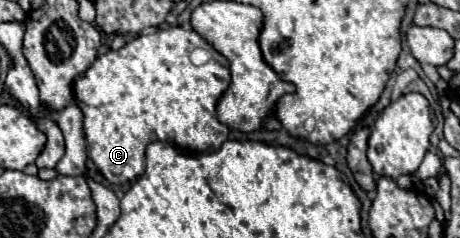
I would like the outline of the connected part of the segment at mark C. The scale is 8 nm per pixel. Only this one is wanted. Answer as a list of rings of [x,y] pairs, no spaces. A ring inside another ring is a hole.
[[[168,26],[136,36],[120,50],[110,50],[98,56],[94,64],[74,80],[74,96],[84,112],[84,134],[90,158],[104,178],[108,178],[112,184],[122,184],[142,176],[146,168],[146,146],[154,140],[166,140],[180,148],[198,152],[216,152],[230,134],[230,128],[222,124],[216,114],[218,100],[228,90],[228,86],[230,62],[192,28]],[[194,48],[206,48],[212,54],[210,62],[194,66],[190,62],[190,52]]]

